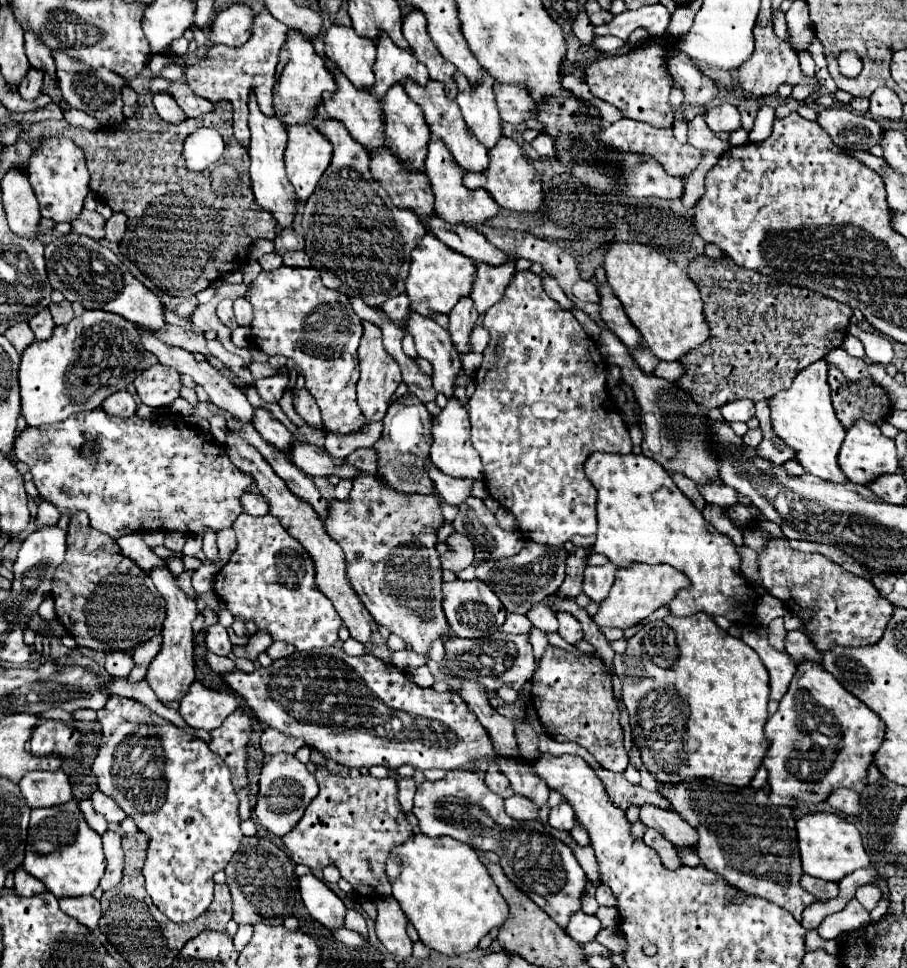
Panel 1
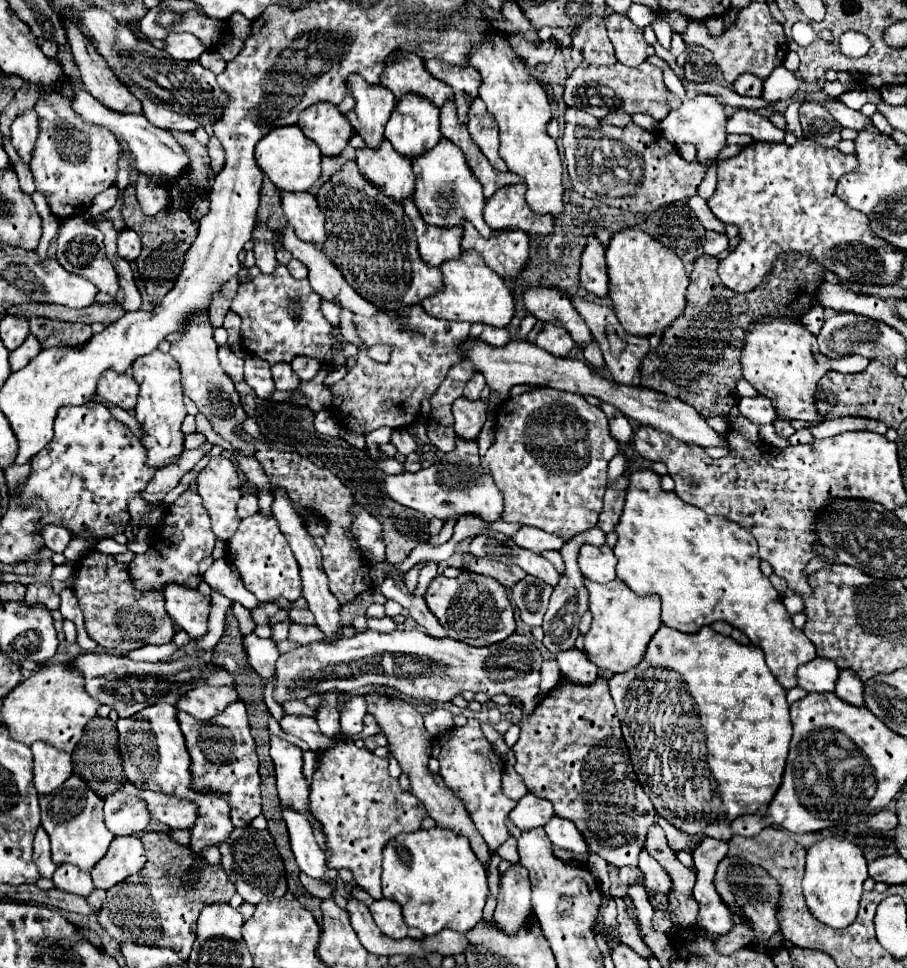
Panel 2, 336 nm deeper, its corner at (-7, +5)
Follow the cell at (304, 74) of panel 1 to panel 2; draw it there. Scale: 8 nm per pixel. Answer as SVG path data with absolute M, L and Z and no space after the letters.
M318 102L306 108L300 114L300 130L318 144L324 156L340 154L354 134L348 116L328 102Z

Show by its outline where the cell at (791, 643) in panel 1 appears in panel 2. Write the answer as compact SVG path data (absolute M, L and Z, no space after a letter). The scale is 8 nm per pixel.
M840 668L840 676L838 676L834 692L838 694L838 698L842 698L848 704L854 704L854 706L862 706L864 704L862 680L850 668Z

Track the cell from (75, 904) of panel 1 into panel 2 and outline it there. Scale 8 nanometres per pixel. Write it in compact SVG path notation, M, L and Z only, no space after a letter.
M72 864L58 866L56 872L54 872L52 882L58 890L64 890L64 892L70 892L70 894L76 894L76 896L84 896L84 898L88 898L94 890L94 882L92 882L90 874L80 872Z

